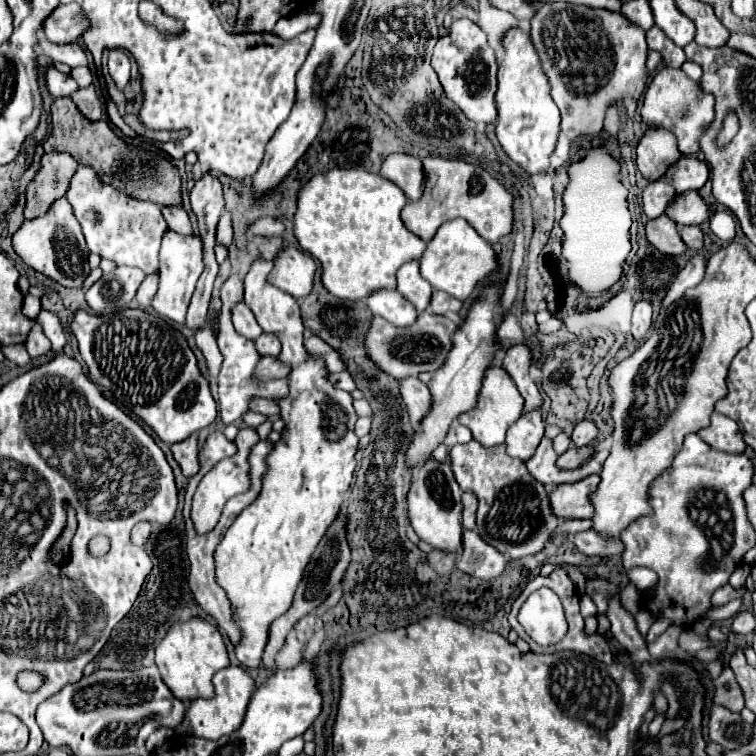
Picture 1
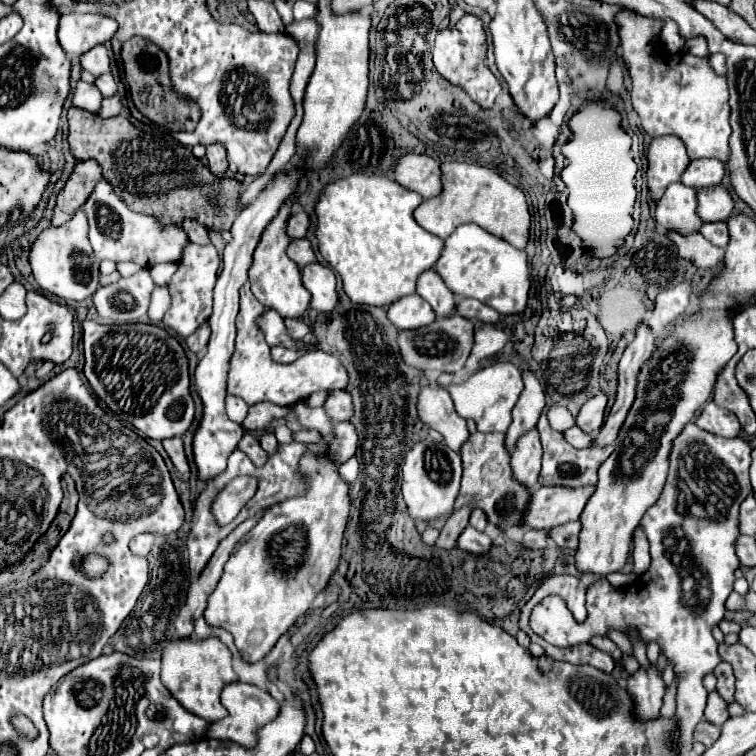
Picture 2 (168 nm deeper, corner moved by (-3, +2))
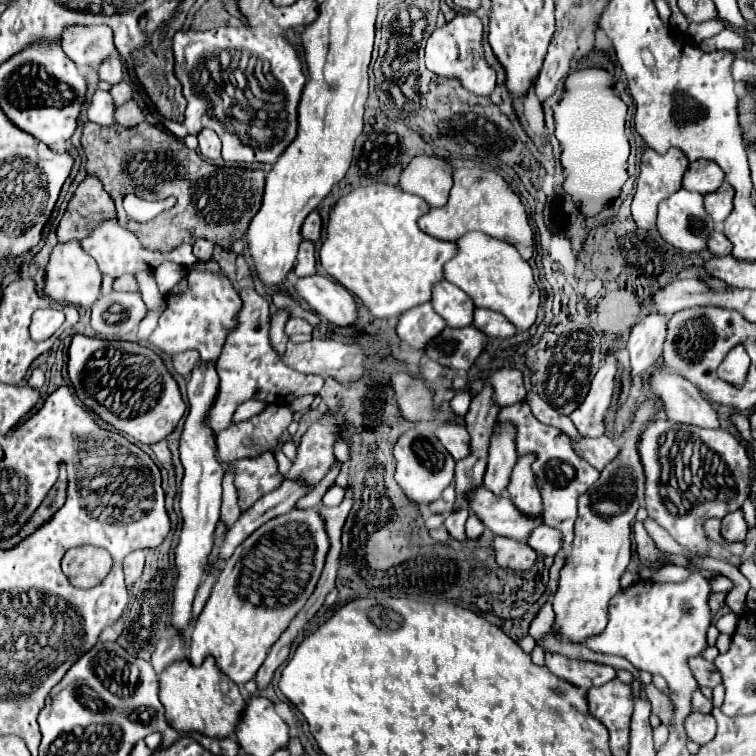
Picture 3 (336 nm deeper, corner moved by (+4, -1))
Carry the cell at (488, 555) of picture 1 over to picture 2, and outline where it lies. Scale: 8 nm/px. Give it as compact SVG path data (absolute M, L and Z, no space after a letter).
M467 526L463 530L463 534L457 540L457 546L469 554L475 556L487 556L489 548L491 548L491 538L479 530L475 530L473 526Z

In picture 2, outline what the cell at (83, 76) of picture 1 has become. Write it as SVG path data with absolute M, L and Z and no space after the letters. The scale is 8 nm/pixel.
M103 74L103 76L99 76L97 82L95 82L95 86L101 90L103 96L113 96L113 92L119 90L119 84L117 84L117 80L115 80L111 74Z

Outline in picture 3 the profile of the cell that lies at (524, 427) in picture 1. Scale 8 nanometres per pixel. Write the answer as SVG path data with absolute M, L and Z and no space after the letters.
M520 455L514 469L512 469L512 477L510 483L506 487L510 499L514 501L514 505L526 513L526 515L540 515L542 511L542 497L540 491L536 487L536 479L532 473L532 455Z

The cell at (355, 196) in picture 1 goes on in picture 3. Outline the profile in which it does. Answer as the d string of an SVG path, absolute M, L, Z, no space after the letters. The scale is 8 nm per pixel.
M386 183L354 187L330 209L326 241L320 249L320 263L324 271L332 275L340 285L344 285L354 297L358 297L374 317L400 315L410 307L430 301L430 289L444 277L442 265L456 255L456 243L434 239L418 229L416 221L428 209L430 207L420 197L404 193L402 189Z

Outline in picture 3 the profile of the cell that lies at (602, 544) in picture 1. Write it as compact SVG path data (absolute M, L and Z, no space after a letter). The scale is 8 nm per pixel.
M540 525L532 531L528 545L544 555L556 555L562 549L562 533L554 527L548 525Z

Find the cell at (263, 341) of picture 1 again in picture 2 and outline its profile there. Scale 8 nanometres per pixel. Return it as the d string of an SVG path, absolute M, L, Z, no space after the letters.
M285 320L285 324L287 324L287 328L289 328L289 334L291 334L295 340L303 338L303 336L311 330L311 326L309 326L305 320Z

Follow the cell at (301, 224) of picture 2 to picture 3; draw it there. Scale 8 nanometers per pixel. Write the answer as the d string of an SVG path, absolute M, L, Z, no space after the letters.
M312 211L304 223L302 223L302 239L306 241L318 241L320 239L320 231L322 231L322 219L318 215L318 211Z

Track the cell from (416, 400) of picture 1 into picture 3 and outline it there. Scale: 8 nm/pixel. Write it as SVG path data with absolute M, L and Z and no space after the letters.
M444 423L436 429L436 437L440 439L440 443L446 447L446 451L458 461L462 457L466 457L468 451L468 431L464 425L460 423Z

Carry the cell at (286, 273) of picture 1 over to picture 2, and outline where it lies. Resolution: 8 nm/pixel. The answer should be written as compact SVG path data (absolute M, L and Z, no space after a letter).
M313 262L307 264L303 270L303 284L311 292L309 306L319 312L331 312L339 306L339 292L337 292L337 278L331 268Z

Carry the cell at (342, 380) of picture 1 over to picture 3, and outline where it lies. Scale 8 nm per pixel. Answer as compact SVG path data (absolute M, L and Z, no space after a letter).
M250 287L240 289L240 299L242 299L242 307L236 315L236 327L228 333L222 355L216 361L216 371L220 375L220 389L218 389L218 399L214 403L214 411L210 411L210 427L214 427L214 433L230 427L232 419L230 415L234 413L234 407L238 407L238 403L248 401L248 399L256 399L256 401L264 401L270 405L290 405L294 399L302 397L302 395L318 395L318 391L324 387L324 377L320 375L304 375L298 373L294 369L288 369L276 355L276 351L270 347L268 341L268 331L270 331L270 303L256 291Z

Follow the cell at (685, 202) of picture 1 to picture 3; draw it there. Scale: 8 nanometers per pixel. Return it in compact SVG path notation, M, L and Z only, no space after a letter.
M722 183L720 189L704 195L706 213L710 215L710 219L714 221L714 225L724 223L724 219L730 215L730 211L732 211L730 203L732 203L732 199L734 199L734 189L728 183Z

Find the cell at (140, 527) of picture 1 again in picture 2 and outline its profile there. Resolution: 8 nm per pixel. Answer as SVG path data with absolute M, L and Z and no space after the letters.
M139 534L130 541L129 548L133 554L139 554L139 556L147 556L147 554L151 552L151 544L153 544L153 541L153 534Z

